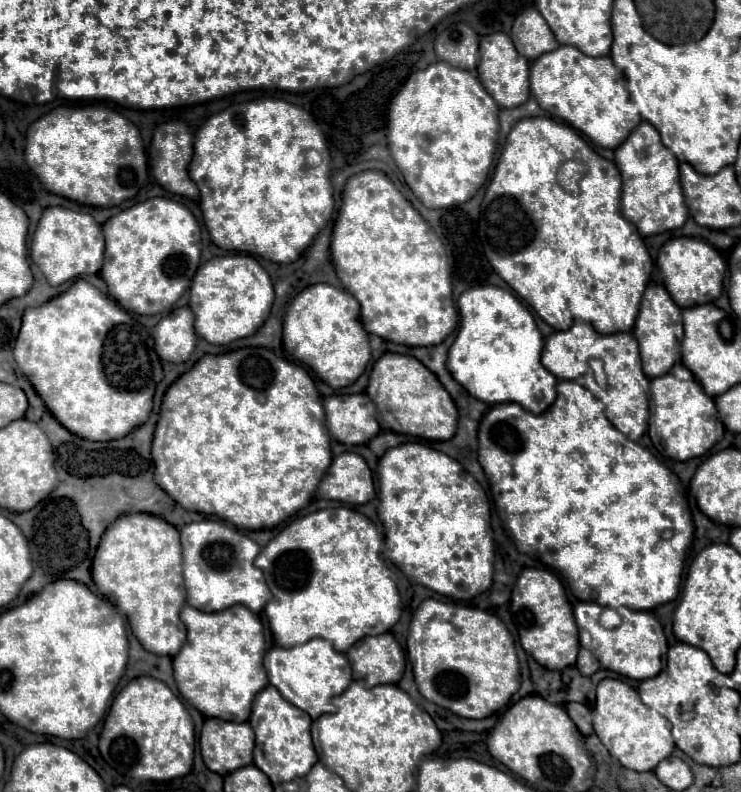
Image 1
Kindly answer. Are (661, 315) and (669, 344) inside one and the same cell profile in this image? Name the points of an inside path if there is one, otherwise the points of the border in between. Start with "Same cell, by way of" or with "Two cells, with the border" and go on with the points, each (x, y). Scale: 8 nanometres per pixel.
Same cell, by way of (658, 330)

